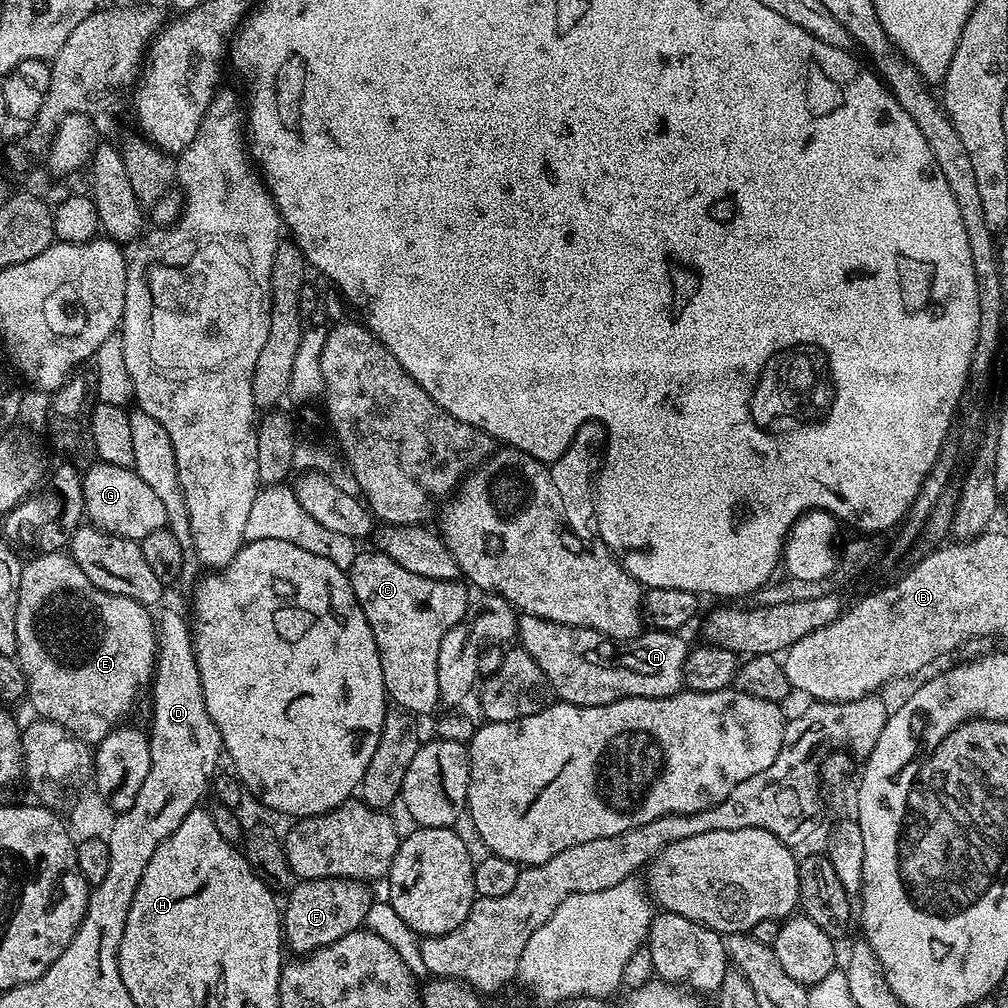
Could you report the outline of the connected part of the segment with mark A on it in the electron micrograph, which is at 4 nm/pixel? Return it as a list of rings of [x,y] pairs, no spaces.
[[[527,614],[521,615],[516,622],[516,631],[518,633],[519,647],[523,648],[526,654],[530,654],[530,658],[534,658],[534,662],[538,662],[538,666],[542,670],[542,674],[548,679],[548,687],[553,693],[556,692],[561,701],[566,704],[576,704],[580,708],[586,706],[598,706],[599,704],[612,704],[616,700],[625,700],[627,696],[653,696],[654,698],[662,698],[663,696],[672,696],[674,693],[681,691],[684,683],[684,660],[688,657],[690,644],[683,640],[683,635],[675,632],[661,632],[659,630],[645,630],[640,633],[634,640],[627,641],[626,648],[628,652],[623,652],[623,647],[618,646],[617,641],[608,639],[601,632],[595,632],[592,628],[575,628],[569,624],[559,624],[558,622],[550,622],[546,618],[538,618]]]

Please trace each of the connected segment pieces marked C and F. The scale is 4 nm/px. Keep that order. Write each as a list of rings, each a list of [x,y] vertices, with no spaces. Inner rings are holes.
[[[375,550],[367,551],[357,551],[354,566],[346,571],[376,639],[384,671],[384,691],[395,705],[408,712],[435,713],[436,704],[438,708],[442,700],[438,690],[438,646],[442,646],[445,634],[469,615],[469,589],[460,580],[435,580],[410,574],[394,558],[386,558],[386,554]]]
[[[349,876],[321,880],[301,880],[287,893],[288,908],[282,912],[282,932],[292,943],[293,953],[307,954],[333,944],[338,938],[357,931],[367,921],[374,896],[367,883]]]

